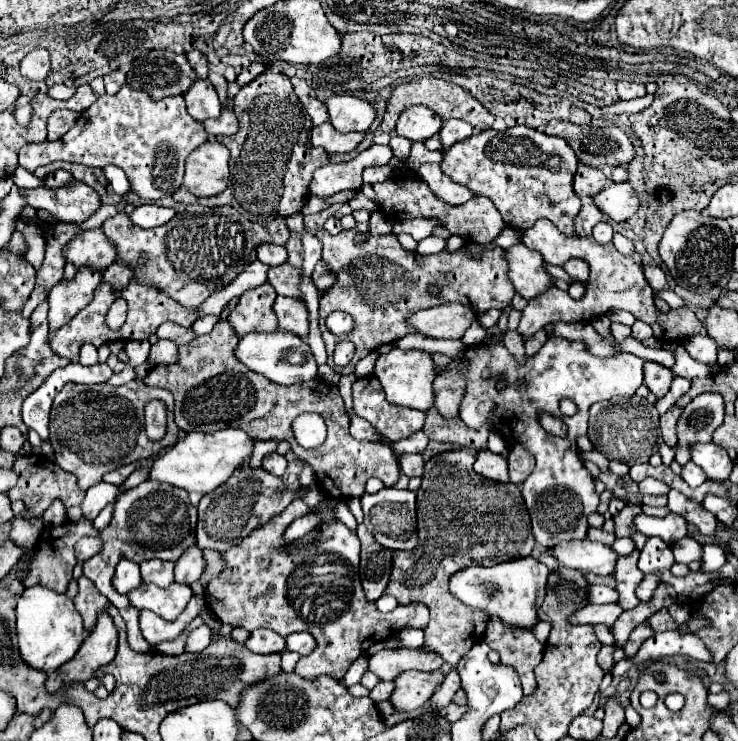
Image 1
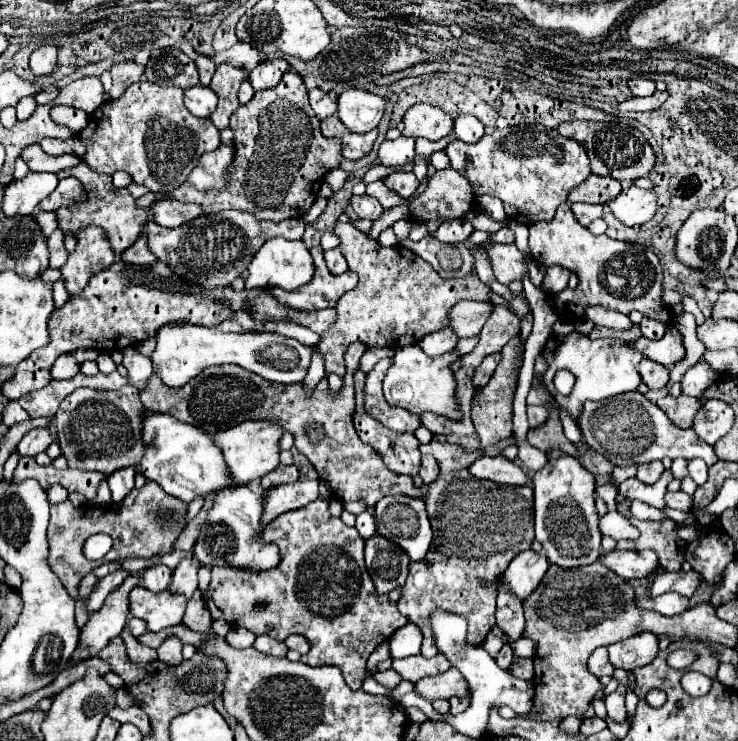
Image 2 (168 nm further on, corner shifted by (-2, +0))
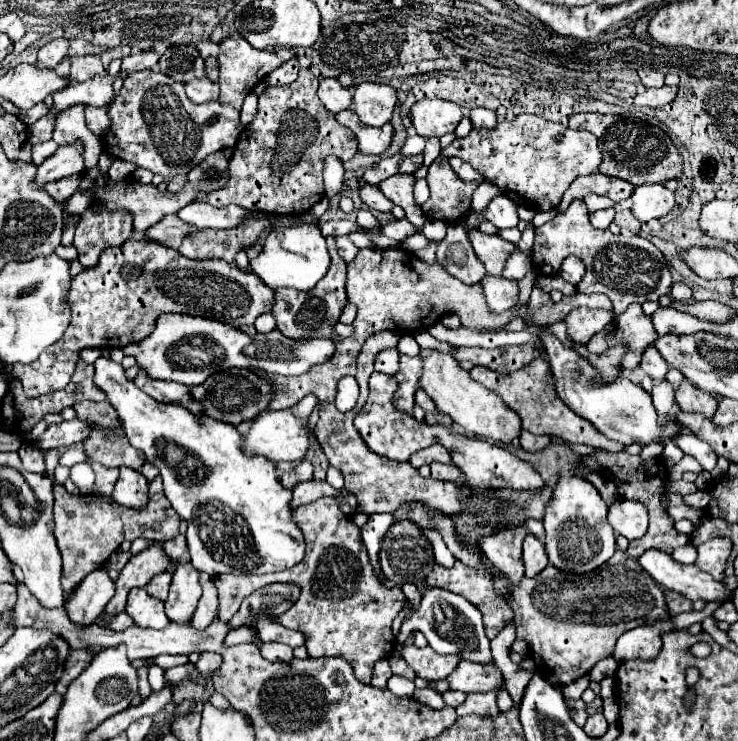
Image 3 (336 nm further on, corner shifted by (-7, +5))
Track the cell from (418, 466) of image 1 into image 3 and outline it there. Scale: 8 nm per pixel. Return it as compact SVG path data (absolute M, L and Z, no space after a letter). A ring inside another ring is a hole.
M433 462L431 464L431 478L435 478L435 480L459 480L461 478L461 470L455 464Z

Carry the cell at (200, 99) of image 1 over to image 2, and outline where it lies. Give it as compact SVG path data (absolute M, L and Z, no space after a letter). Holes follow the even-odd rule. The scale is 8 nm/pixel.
M196 85L184 91L184 105L196 117L210 117L214 113L216 103L218 103L218 95L214 95L210 87Z

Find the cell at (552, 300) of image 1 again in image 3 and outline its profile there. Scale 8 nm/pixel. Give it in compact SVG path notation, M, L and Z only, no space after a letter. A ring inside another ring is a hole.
M573 200L565 212L559 212L553 220L535 228L535 244L533 244L531 260L533 260L533 266L537 268L537 272L557 274L561 260L565 260L567 256L577 256L585 264L585 276L579 282L579 292L583 292L583 294L595 294L595 292L605 294L613 302L615 314L623 314L627 310L627 306L633 304L633 302L639 302L639 304L643 304L647 300L657 302L659 296L667 294L667 290L671 288L671 274L669 274L669 268L665 264L663 254L647 238L631 236L627 240L621 234L615 236L609 230L593 228L591 222L589 222L589 216L587 216L587 206L585 206L583 200Z

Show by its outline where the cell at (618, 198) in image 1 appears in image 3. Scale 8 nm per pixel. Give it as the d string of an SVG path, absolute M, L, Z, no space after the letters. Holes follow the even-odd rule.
M643 184L637 186L633 196L633 214L641 222L649 222L653 218L667 216L675 206L675 196L663 184Z

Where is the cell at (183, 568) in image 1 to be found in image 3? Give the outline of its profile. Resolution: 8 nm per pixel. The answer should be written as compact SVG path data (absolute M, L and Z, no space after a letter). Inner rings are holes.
M179 564L173 572L169 598L165 602L165 614L171 622L189 624L201 598L199 572L191 564Z

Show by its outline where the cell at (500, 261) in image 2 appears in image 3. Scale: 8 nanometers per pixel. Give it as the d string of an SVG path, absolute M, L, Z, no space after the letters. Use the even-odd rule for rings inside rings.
M471 230L471 232L467 232L467 236L471 238L471 246L473 246L477 258L481 258L481 262L485 264L487 274L501 276L505 260L515 250L515 246L499 236L483 234L481 230Z

